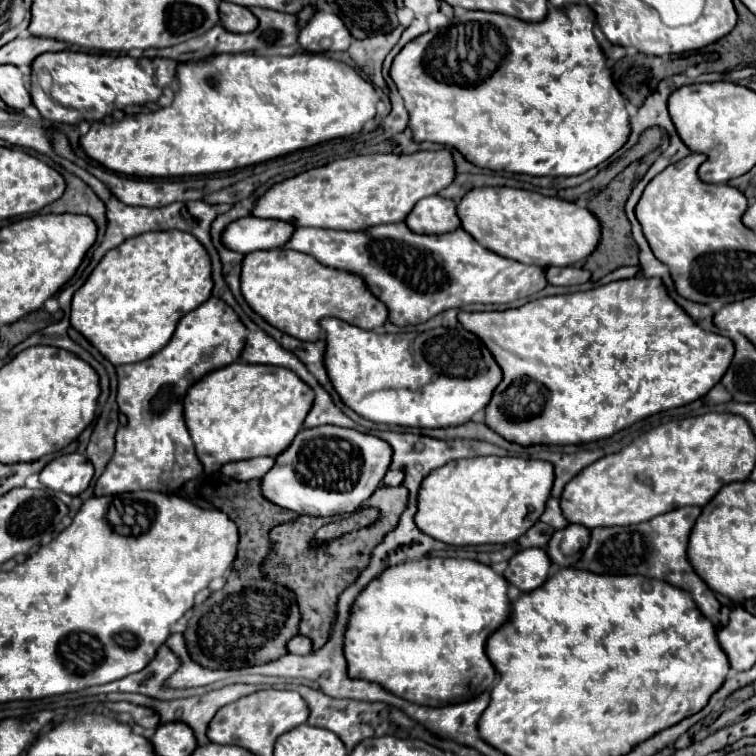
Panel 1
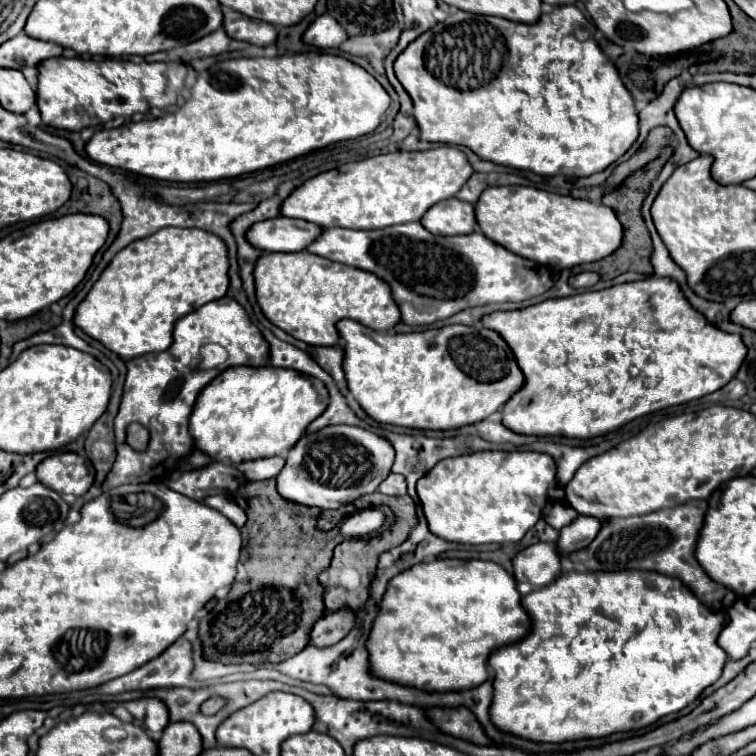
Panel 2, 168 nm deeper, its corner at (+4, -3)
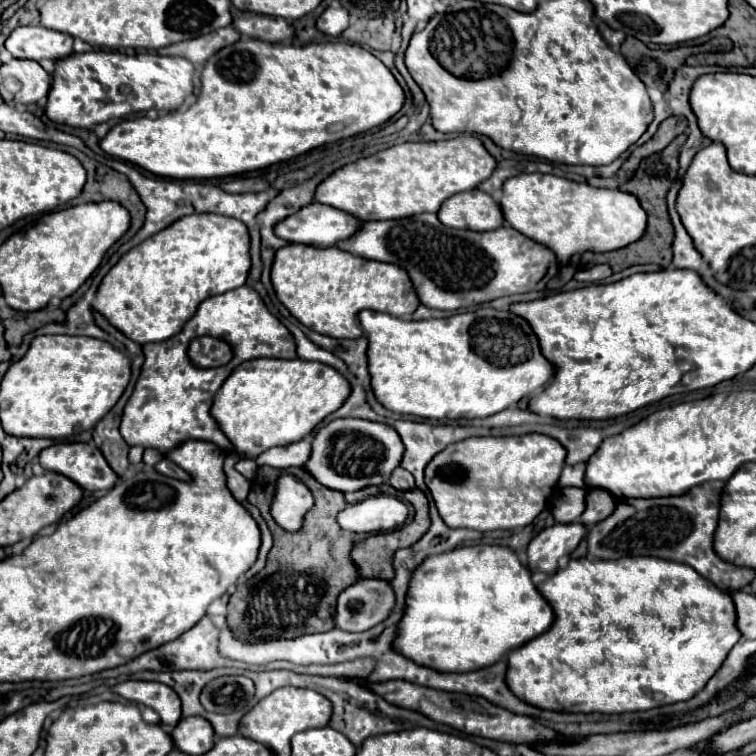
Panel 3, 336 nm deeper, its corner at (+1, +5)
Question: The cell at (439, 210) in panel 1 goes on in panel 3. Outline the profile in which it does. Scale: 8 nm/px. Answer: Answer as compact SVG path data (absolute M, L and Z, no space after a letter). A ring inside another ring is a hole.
M480 190L460 192L444 200L438 210L438 220L450 228L466 228L476 232L494 230L504 222L498 202Z

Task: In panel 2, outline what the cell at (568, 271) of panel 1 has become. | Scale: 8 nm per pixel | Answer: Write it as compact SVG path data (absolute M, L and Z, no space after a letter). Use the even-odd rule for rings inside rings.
M581 272L581 274L569 278L569 284L573 288L591 288L597 282L599 282L599 274L595 274L595 272Z

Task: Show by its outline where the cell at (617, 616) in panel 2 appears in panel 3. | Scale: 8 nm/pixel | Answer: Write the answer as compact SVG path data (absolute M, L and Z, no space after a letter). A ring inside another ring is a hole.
M646 556L618 560L578 558L536 588L552 606L556 618L544 634L508 652L506 684L522 702L540 710L624 714L686 702L706 686L740 640L730 594L720 592L694 568L678 562Z

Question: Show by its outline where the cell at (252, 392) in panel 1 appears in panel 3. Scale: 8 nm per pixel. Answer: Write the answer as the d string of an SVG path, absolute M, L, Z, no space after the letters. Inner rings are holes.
M256 358L242 362L214 394L212 418L232 442L240 458L256 458L268 448L304 440L330 412L338 410L350 384L334 368L308 360Z

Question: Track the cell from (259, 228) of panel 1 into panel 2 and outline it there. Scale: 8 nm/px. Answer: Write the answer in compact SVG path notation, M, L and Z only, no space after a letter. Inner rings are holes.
M281 216L251 226L247 238L255 248L267 252L301 252L319 232L323 232L323 228L317 224Z

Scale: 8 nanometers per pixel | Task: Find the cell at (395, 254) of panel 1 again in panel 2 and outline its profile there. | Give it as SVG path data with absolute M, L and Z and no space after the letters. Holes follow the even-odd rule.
M421 222L399 224L399 226L367 230L367 232L349 230L349 228L329 228L329 230L323 230L323 234L307 248L307 252L329 258L333 262L341 262L347 266L355 266L355 268L373 272L385 282L389 282L393 290L393 298L403 312L401 318L405 324L411 324L411 326L433 324L465 308L473 308L481 304L521 302L527 298L535 298L553 286L553 278L547 266L509 252L507 248L485 238L483 232L479 230L467 236L435 236L429 230L425 230Z

